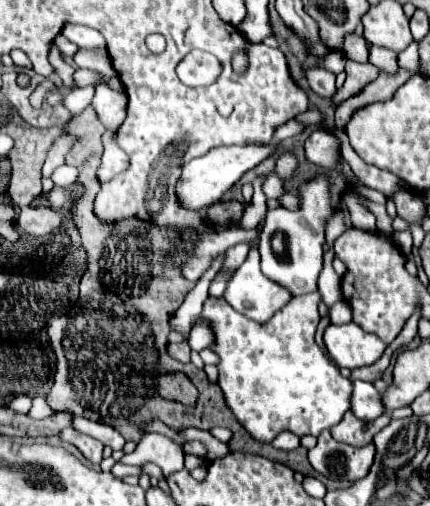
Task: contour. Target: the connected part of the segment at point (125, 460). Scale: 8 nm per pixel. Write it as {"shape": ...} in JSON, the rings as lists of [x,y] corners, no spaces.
{"shape":[[[149,432],[149,434],[145,434],[141,438],[135,452],[125,454],[121,458],[121,464],[141,466],[145,462],[153,462],[153,464],[157,464],[161,468],[164,476],[167,477],[173,472],[185,468],[183,458],[185,458],[185,452],[183,452],[183,448],[179,444],[175,444],[173,440],[169,440],[163,434]]]}

